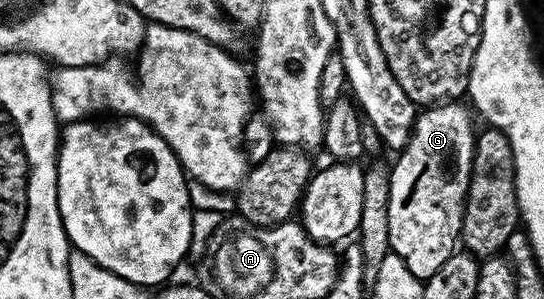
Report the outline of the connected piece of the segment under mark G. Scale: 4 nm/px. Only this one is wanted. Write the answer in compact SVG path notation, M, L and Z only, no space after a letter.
M449 100L421 109L408 143L399 151L400 159L390 166L388 249L402 256L406 268L422 280L434 276L449 256L457 253L460 242L478 133L477 127L472 127L473 111L460 105L464 104Z

